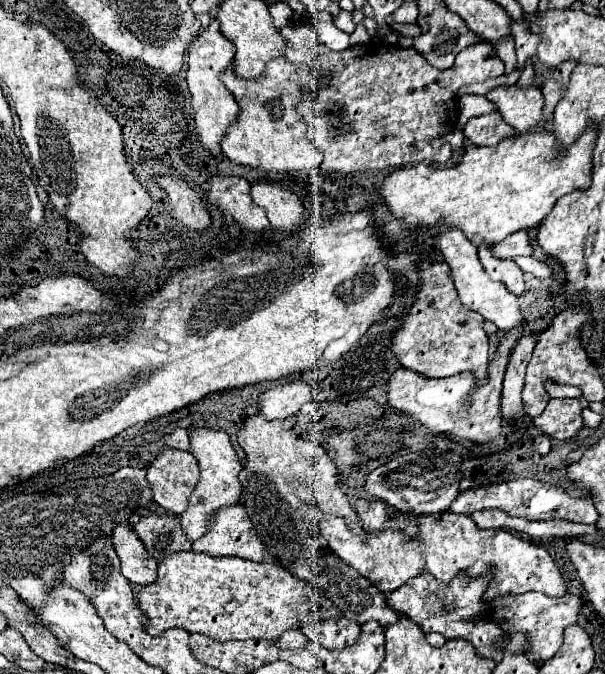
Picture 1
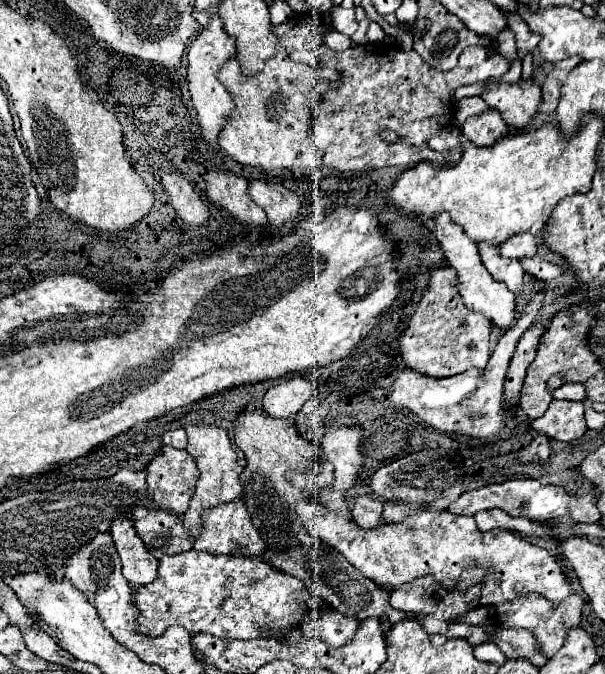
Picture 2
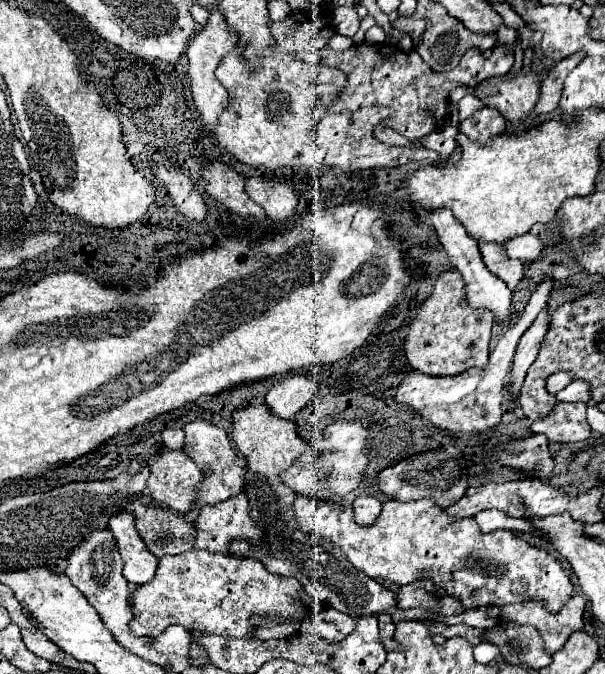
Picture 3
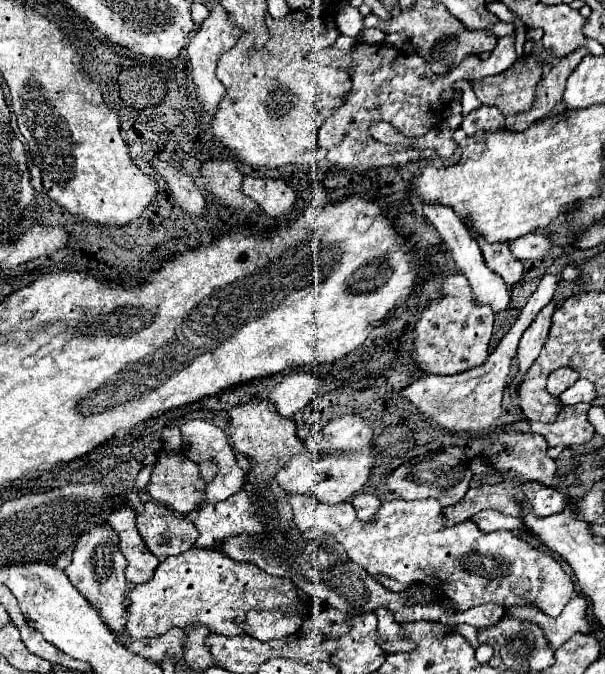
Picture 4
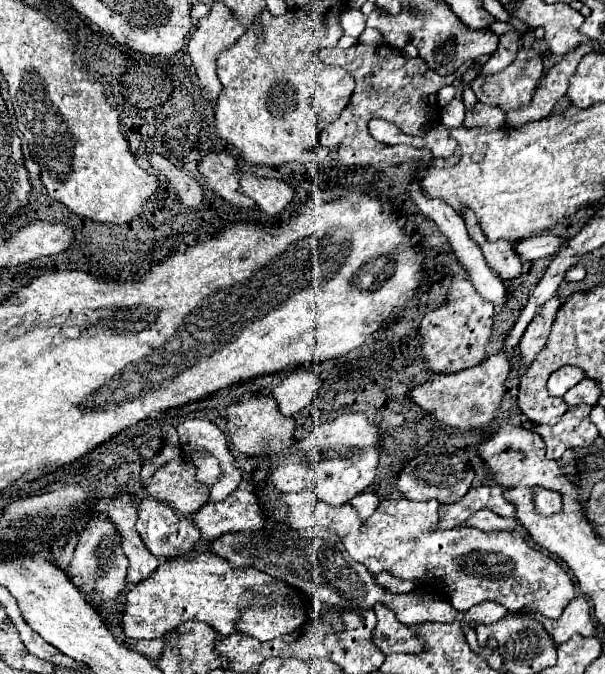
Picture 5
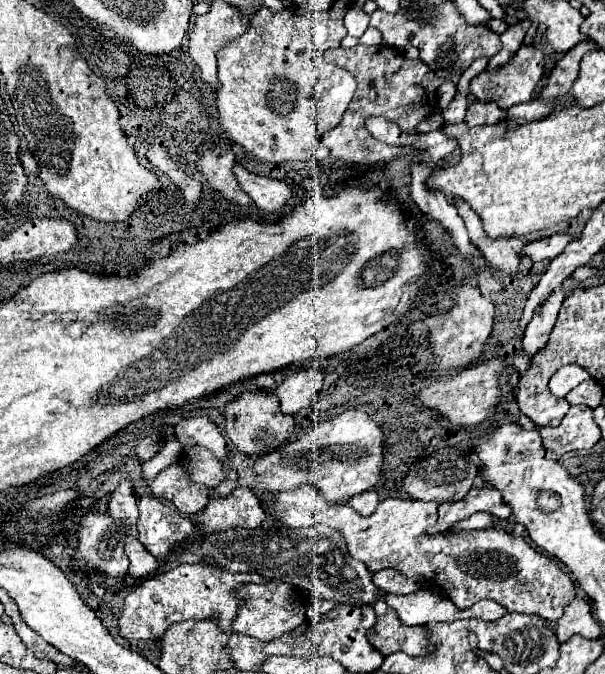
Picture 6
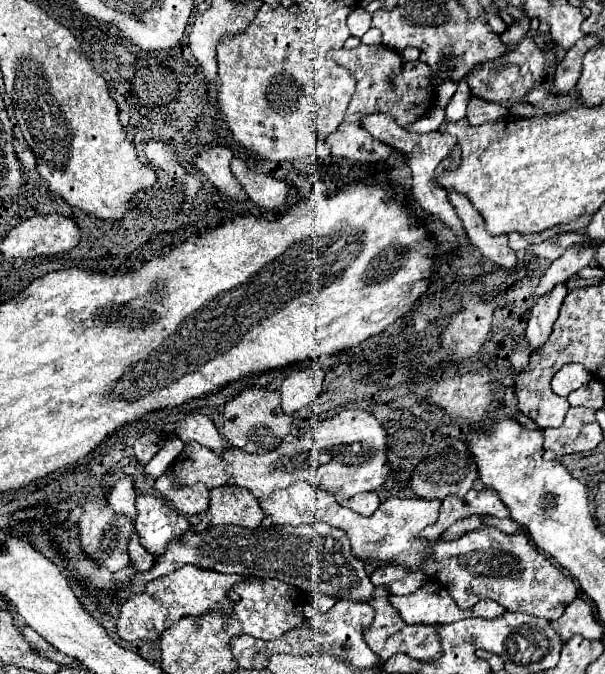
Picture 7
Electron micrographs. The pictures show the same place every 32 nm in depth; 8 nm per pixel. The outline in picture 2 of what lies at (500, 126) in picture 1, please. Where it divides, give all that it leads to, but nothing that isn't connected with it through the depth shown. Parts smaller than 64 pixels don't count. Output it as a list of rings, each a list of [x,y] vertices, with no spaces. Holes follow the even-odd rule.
[[[488,110],[484,114],[472,116],[462,124],[462,134],[476,146],[496,144],[500,138],[508,136],[508,124],[502,120],[500,112]]]

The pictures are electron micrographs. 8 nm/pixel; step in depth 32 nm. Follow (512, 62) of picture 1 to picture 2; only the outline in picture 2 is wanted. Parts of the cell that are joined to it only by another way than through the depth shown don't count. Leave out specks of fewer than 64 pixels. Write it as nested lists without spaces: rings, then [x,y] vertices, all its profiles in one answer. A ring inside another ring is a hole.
[[[504,30],[500,36],[498,36],[498,44],[496,44],[496,48],[498,48],[498,52],[502,54],[502,56],[506,56],[506,60],[512,64],[514,60],[516,60],[516,42],[514,42],[514,34],[510,32],[510,30]]]

